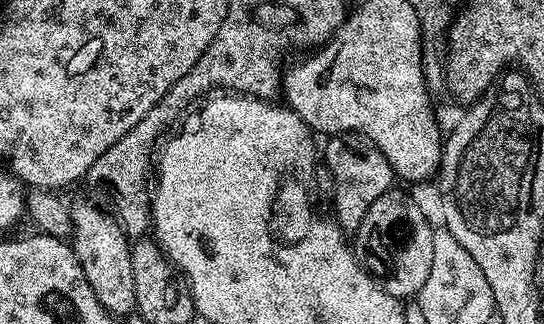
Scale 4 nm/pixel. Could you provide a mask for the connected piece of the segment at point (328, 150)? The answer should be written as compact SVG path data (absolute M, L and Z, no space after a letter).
M344 132L330 137L327 145L322 145L321 160L331 175L331 196L335 200L333 219L344 233L353 234L361 226L365 214L369 214L369 206L377 202L381 194L392 191L397 177L385 154L377 150L377 146L363 136L354 132Z

